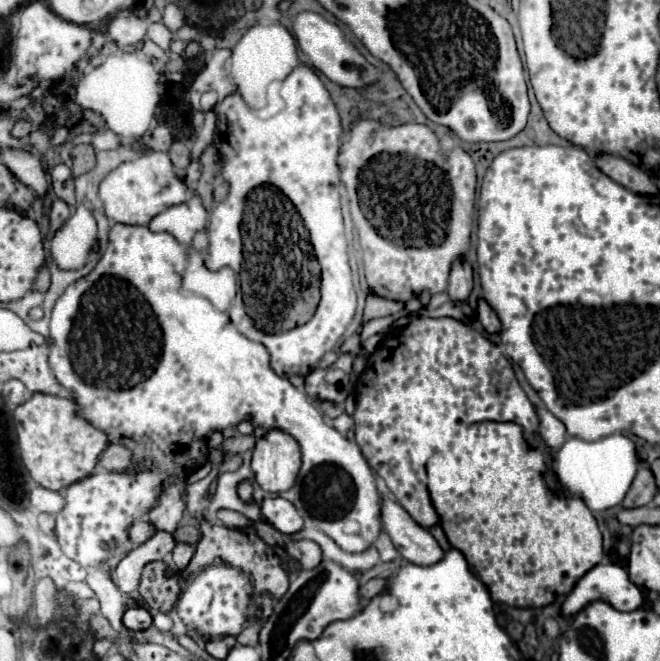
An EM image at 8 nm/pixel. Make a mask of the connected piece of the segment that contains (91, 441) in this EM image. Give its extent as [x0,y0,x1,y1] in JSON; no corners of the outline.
[14,394,110,492]

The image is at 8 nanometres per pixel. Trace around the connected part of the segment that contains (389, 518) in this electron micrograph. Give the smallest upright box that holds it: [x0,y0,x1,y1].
[382,498,444,566]

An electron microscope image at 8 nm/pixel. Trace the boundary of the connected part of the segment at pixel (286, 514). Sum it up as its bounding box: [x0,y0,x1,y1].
[260,498,304,534]

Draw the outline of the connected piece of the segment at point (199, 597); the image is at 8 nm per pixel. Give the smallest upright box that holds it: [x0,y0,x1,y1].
[176,564,252,638]

